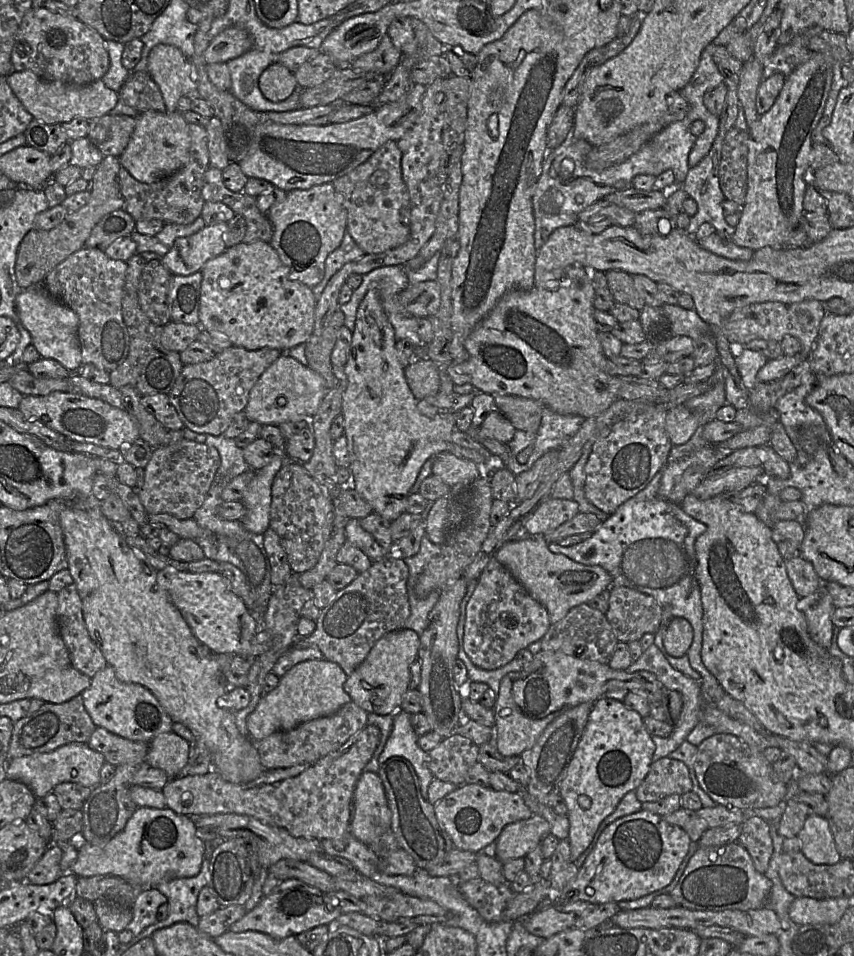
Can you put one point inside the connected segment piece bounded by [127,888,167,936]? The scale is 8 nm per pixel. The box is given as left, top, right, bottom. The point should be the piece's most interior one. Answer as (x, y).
(144, 910)

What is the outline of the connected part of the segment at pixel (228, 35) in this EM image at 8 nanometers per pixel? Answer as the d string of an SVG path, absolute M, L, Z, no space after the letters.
M231 26L216 35L205 51L207 64L227 63L251 49L252 36L239 26Z

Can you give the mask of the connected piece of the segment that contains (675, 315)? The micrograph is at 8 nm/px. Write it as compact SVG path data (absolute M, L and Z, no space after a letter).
M664 304L664 314L670 322L670 336L688 336L695 342L713 339L711 327L695 311L677 305Z

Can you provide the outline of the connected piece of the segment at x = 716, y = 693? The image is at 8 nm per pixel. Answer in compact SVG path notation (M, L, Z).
M663 471L655 474L649 484L634 497L621 504L603 521L592 536L573 546L549 543L548 548L575 562L600 566L612 578L612 585L624 586L653 596L657 603L670 606L674 617L683 617L691 624L693 640L686 655L691 667L700 675L701 692L714 703L725 690L708 671L701 659L703 638L703 606L696 577L695 541L707 527L686 514L680 505L661 498L658 494Z

